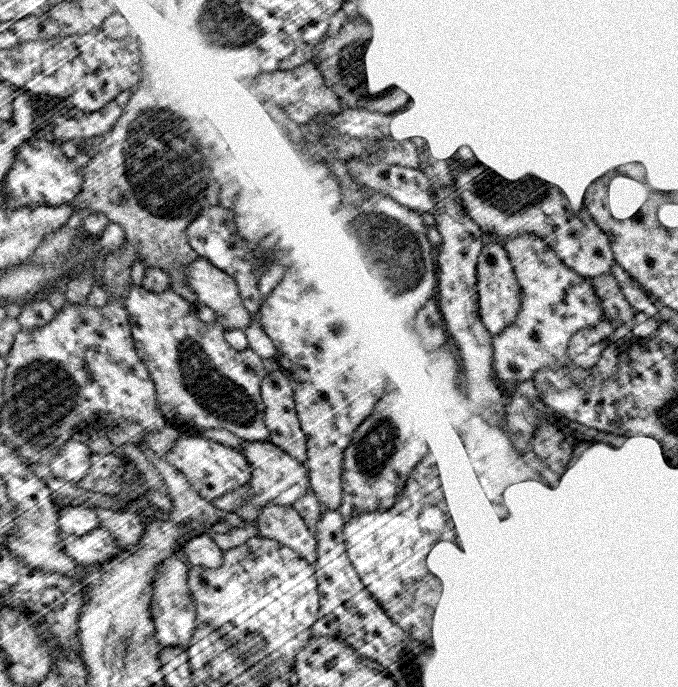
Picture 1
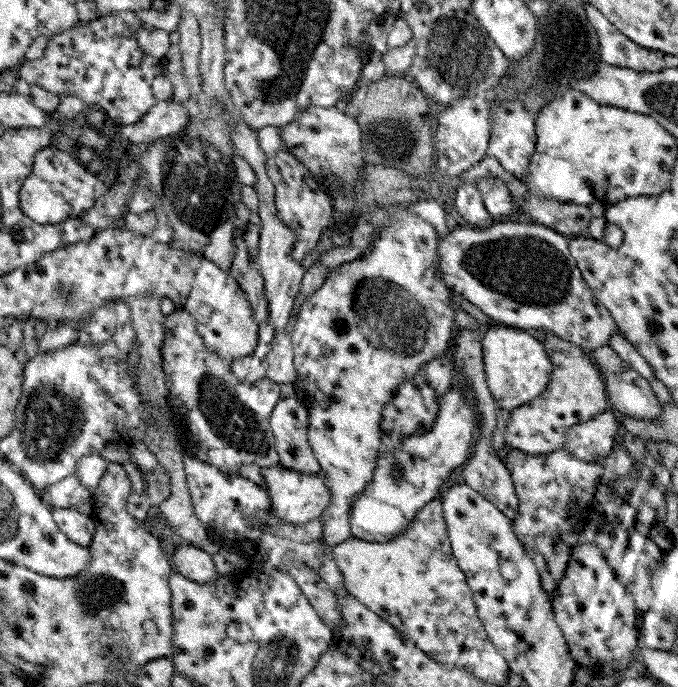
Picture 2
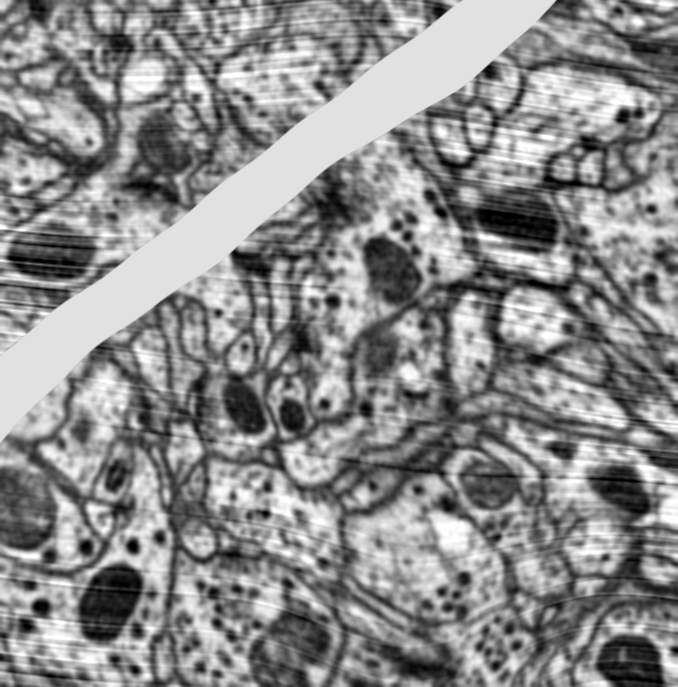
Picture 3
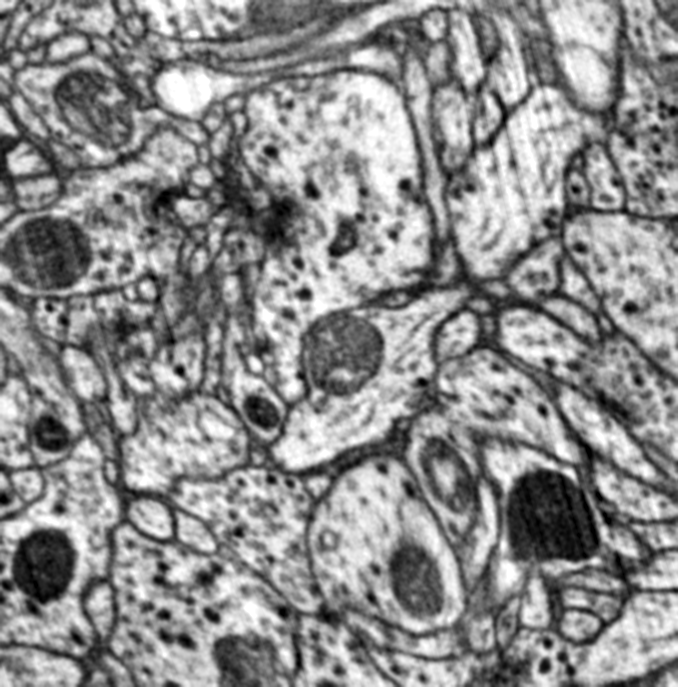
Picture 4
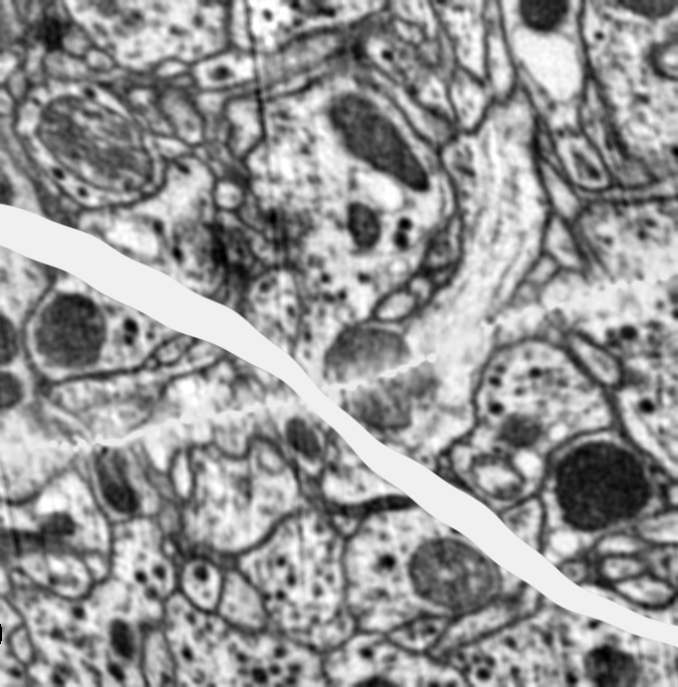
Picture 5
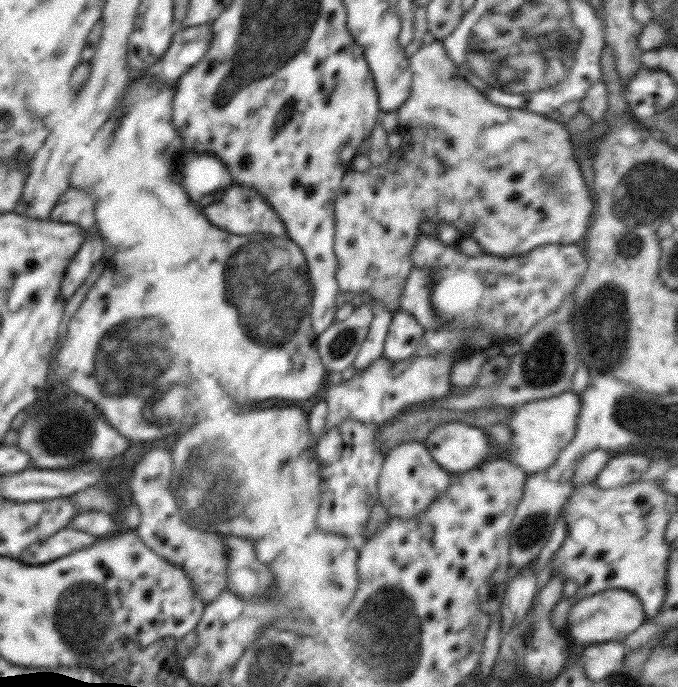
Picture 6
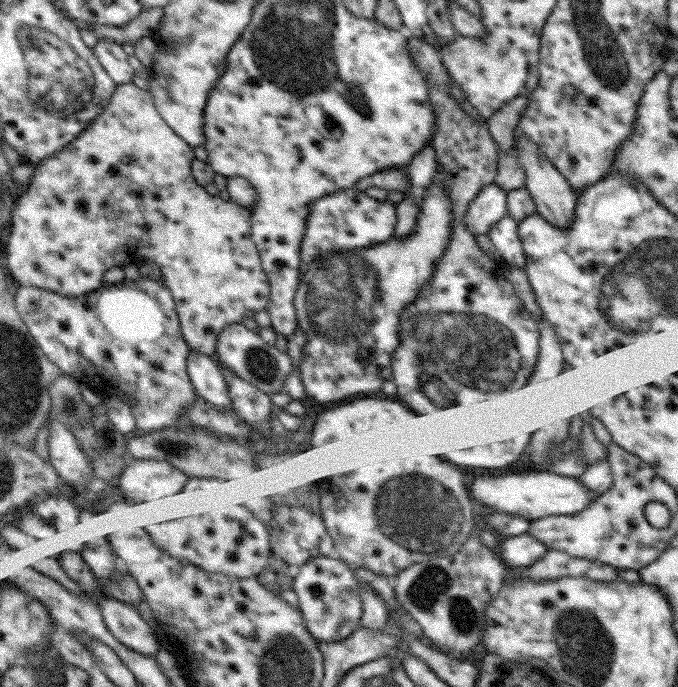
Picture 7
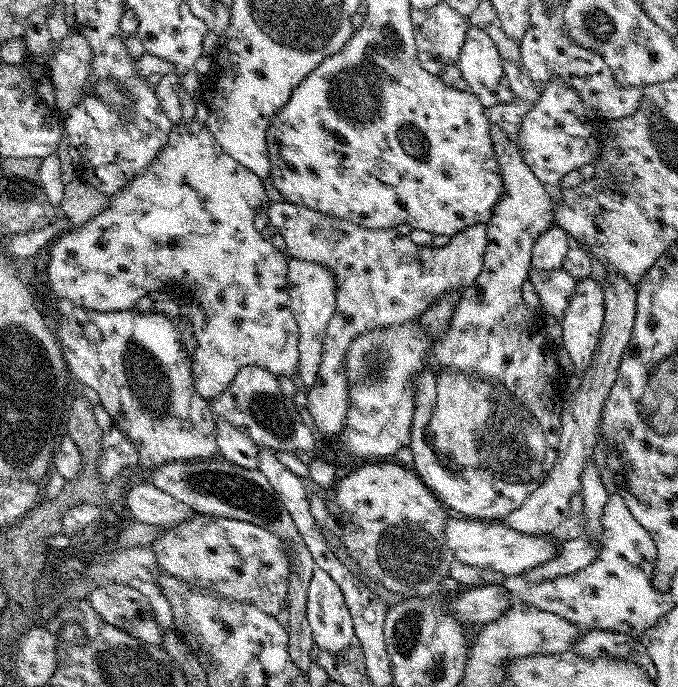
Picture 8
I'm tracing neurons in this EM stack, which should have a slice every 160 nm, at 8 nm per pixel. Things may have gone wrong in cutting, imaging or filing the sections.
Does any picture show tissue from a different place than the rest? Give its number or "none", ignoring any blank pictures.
none

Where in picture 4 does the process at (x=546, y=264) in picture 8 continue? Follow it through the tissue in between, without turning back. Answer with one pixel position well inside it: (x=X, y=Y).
(x=456, y=337)

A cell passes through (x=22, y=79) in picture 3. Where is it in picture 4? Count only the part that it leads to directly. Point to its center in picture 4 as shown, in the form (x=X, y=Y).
(x=67, y=47)

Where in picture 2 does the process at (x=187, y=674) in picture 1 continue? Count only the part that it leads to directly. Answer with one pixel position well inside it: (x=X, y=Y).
(x=157, y=679)

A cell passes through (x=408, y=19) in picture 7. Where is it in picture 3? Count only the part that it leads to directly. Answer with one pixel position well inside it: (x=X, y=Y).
(x=479, y=122)

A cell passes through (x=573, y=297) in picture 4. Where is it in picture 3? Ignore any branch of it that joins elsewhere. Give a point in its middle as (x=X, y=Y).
(x=587, y=271)

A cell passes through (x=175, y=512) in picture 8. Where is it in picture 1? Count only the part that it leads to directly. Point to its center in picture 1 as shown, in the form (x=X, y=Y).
(x=201, y=551)

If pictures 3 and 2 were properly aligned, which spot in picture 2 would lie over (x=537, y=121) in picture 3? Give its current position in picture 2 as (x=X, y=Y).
(x=547, y=167)

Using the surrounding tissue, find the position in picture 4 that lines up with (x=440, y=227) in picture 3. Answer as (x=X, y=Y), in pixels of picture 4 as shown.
(x=417, y=253)

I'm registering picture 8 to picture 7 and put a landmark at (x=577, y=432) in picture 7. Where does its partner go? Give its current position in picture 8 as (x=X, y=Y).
(x=585, y=496)

